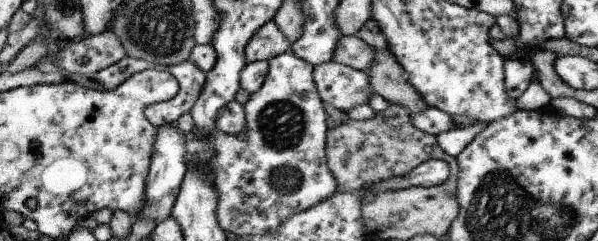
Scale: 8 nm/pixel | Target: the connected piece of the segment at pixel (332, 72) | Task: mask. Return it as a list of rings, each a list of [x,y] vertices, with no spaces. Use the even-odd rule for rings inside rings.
[[[332,61],[314,66],[314,83],[320,99],[340,111],[368,103],[374,92],[365,71]]]

